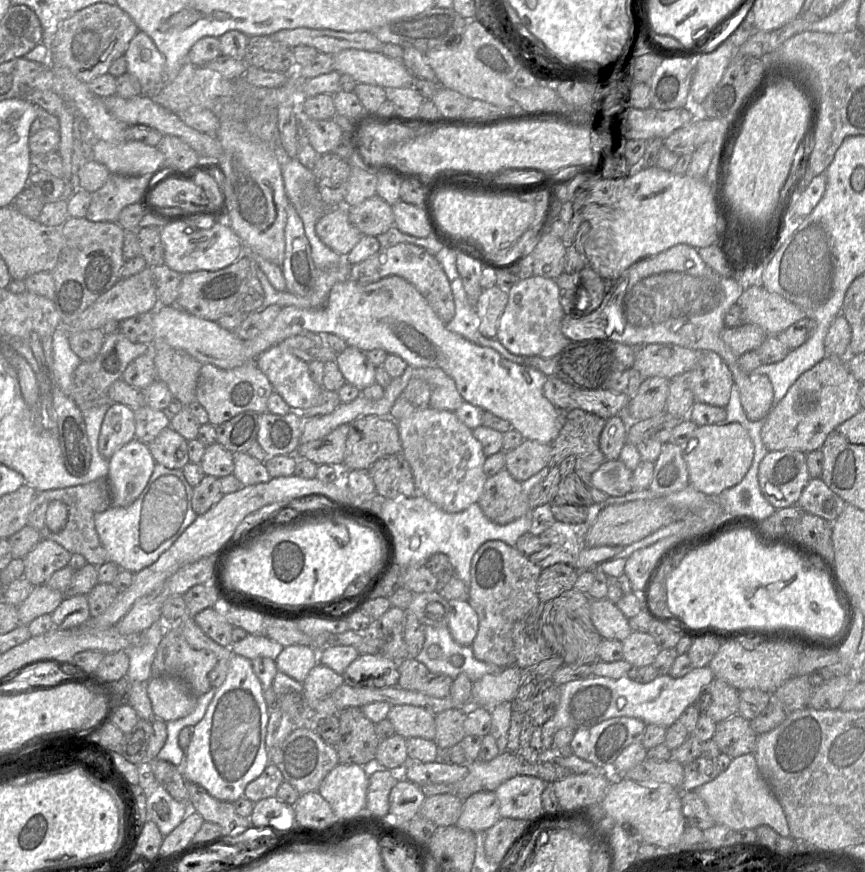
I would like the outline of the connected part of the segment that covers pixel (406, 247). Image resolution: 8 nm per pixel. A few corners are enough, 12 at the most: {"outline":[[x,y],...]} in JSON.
{"outline":[[410,243],[380,247],[350,266],[366,285],[411,283],[444,323],[454,317],[450,280],[435,256]]}

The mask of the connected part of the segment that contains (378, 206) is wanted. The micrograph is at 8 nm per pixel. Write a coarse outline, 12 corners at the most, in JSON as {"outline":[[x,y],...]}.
{"outline":[[378,195],[346,209],[362,235],[394,226],[392,206]]}

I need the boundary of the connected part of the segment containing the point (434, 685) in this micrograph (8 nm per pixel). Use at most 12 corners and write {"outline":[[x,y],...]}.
{"outline":[[415,658],[398,662],[398,686],[434,698],[449,696],[453,679]]}

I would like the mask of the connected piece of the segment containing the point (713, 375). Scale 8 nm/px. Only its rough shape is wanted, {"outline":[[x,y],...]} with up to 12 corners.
{"outline":[[719,354],[685,374],[696,401],[727,405],[735,382]]}

